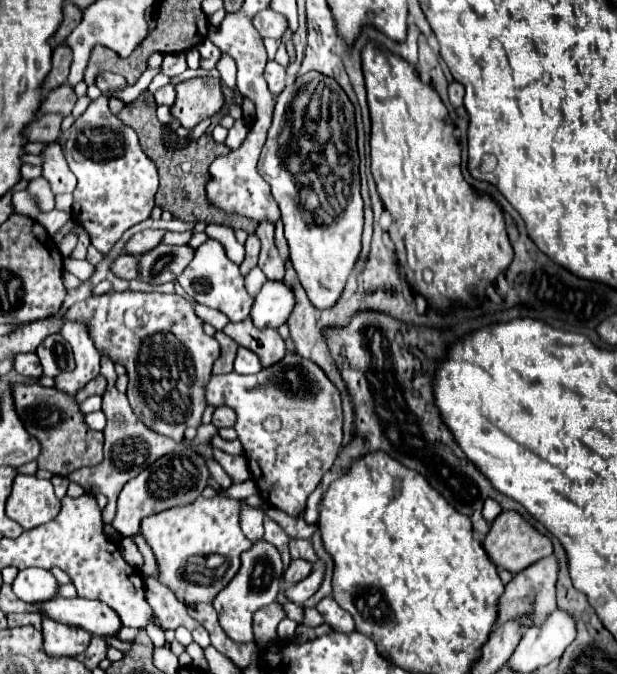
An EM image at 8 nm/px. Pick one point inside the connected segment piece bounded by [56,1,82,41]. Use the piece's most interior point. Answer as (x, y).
(72, 15)

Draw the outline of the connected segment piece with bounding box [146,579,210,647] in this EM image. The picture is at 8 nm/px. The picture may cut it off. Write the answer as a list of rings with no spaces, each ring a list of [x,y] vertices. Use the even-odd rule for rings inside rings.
[[[148,579],[146,581],[146,601],[156,611],[164,629],[186,627],[194,635],[194,641],[200,647],[210,645],[210,637],[208,637],[206,629],[202,625],[198,625],[198,621],[186,613],[186,607],[178,605],[178,599],[174,599],[174,593],[170,593],[170,589],[166,585],[158,583],[156,579]]]

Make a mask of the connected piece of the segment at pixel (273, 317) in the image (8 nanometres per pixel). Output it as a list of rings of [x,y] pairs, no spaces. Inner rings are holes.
[[[264,283],[262,291],[256,295],[250,317],[258,329],[266,327],[280,327],[288,321],[294,309],[294,293],[284,283]]]

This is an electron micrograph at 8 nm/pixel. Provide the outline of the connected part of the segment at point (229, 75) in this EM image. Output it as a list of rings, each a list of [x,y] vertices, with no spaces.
[[[222,55],[222,63],[218,63],[218,71],[220,71],[222,81],[234,91],[236,89],[236,67],[234,67],[234,61],[228,59],[228,55]]]

